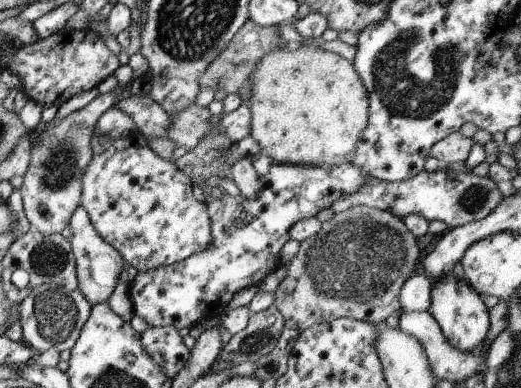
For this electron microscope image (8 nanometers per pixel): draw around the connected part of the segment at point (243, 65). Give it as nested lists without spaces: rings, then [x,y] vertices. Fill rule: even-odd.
[[[249,18],[235,32],[228,46],[206,67],[206,70],[198,77],[198,85],[201,89],[211,91],[224,91],[236,93],[241,104],[247,104],[250,96],[250,73],[253,71],[258,59],[271,50],[274,50],[282,42],[277,37],[278,26],[263,27],[252,22]]]

